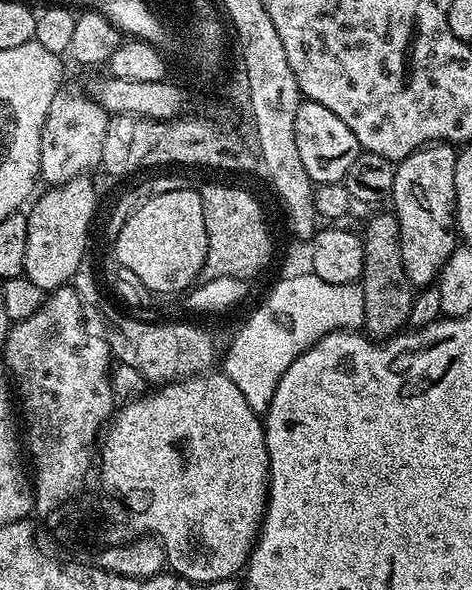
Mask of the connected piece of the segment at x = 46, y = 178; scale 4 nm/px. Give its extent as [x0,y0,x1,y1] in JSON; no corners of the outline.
[40,90,110,185]

